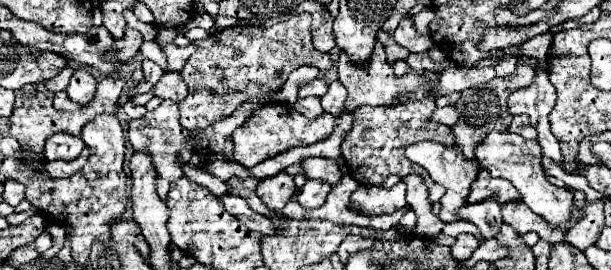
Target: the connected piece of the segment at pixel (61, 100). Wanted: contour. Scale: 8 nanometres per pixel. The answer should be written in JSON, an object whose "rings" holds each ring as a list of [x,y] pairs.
{"rings":[[[65,91],[55,93],[55,107],[59,111],[77,111],[77,109],[81,109],[81,105],[75,105],[73,101],[69,101],[69,97],[67,97]]]}

